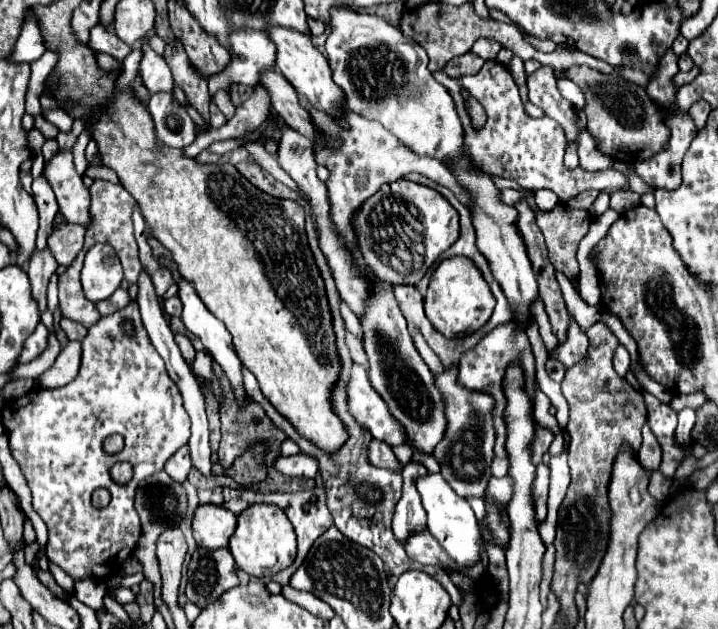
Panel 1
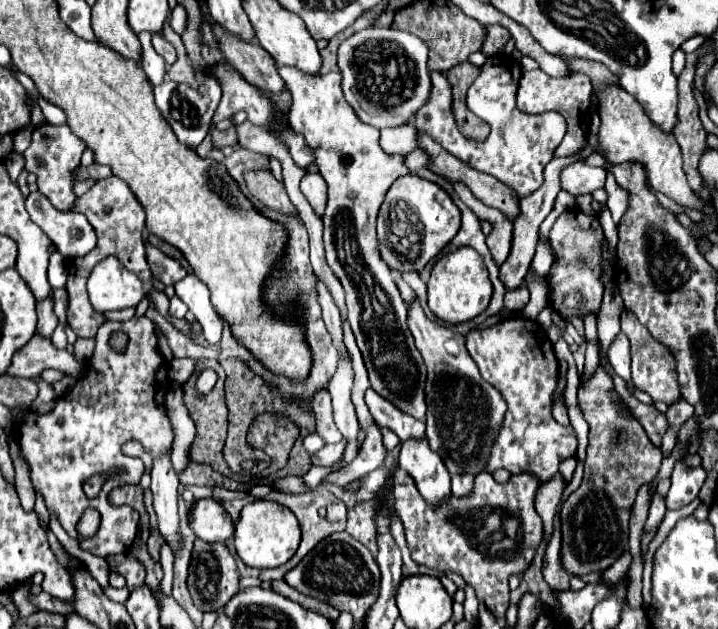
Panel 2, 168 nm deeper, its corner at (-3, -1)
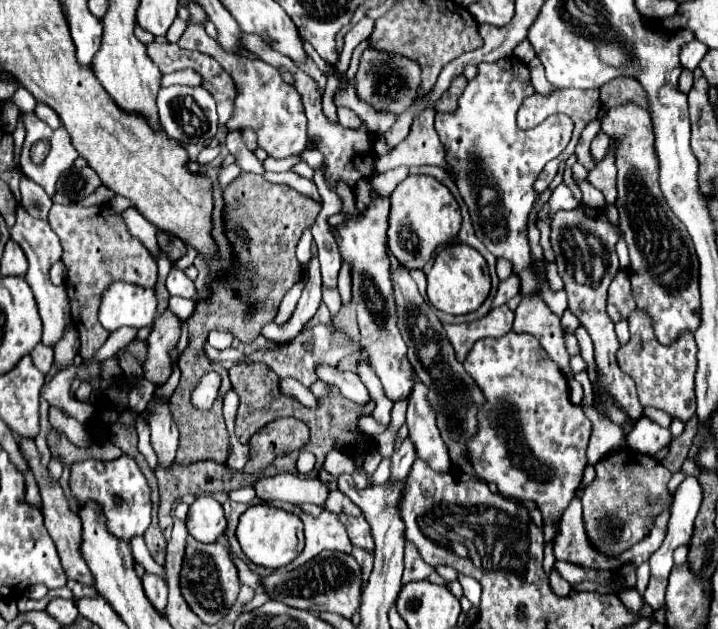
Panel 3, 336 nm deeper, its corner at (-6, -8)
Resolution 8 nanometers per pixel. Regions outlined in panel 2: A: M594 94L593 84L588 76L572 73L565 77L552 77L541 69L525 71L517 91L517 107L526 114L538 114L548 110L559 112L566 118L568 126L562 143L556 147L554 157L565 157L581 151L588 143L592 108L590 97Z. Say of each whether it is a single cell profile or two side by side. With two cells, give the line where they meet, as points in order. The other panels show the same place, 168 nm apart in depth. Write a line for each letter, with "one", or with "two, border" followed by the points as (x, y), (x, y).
A: one

